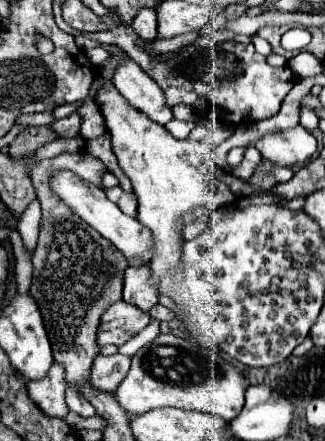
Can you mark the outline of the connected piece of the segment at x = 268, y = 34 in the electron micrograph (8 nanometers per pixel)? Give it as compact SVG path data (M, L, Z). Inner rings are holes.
M283 25L283 27L263 27L263 29L257 31L257 35L271 43L273 53L283 55L285 59L291 59L291 57L295 57L295 51L285 51L285 49L281 47L281 43L279 43L279 41L281 41L281 35L283 35L287 29L291 29L291 25Z

